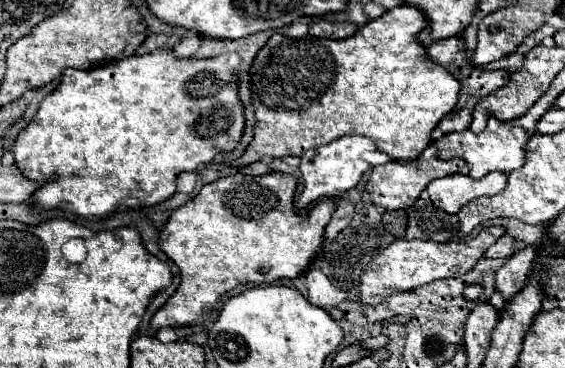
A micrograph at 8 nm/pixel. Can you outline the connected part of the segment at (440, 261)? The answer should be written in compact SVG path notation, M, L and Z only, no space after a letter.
M488 227L482 229L470 243L466 241L448 241L448 243L434 243L434 241L408 241L408 239L396 239L392 245L388 245L382 255L374 257L360 281L360 301L364 305L376 305L384 297L392 295L394 291L406 291L406 289L416 289L420 285L432 283L436 279L446 279L446 277L460 277L468 273L476 261L484 255L486 247L494 243L500 235L504 235L504 227Z

